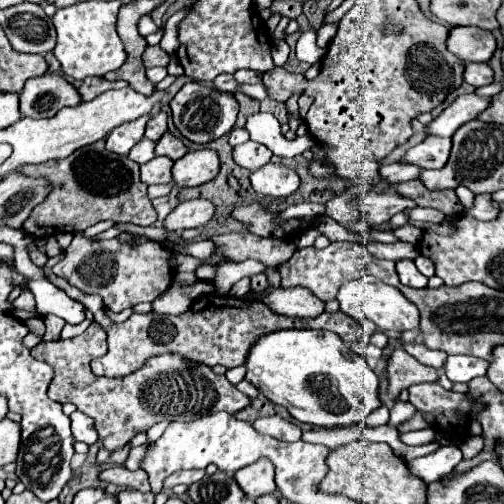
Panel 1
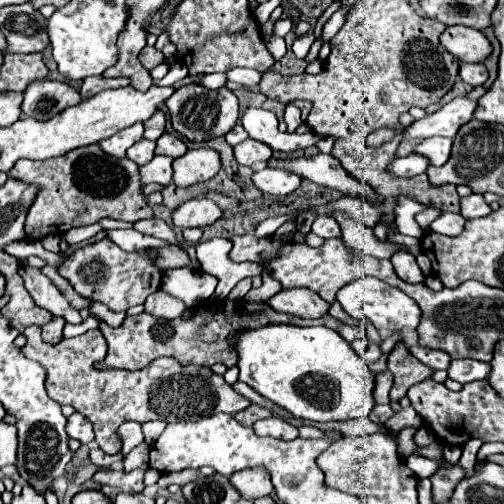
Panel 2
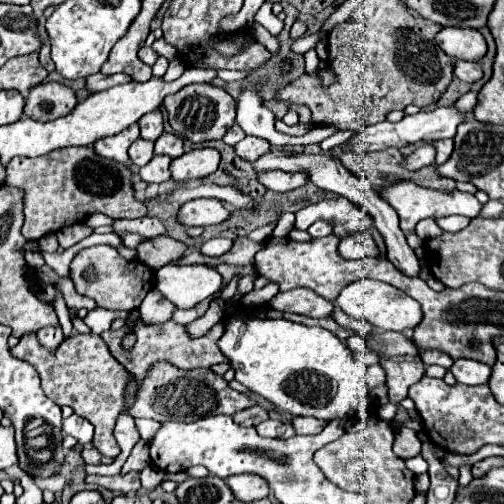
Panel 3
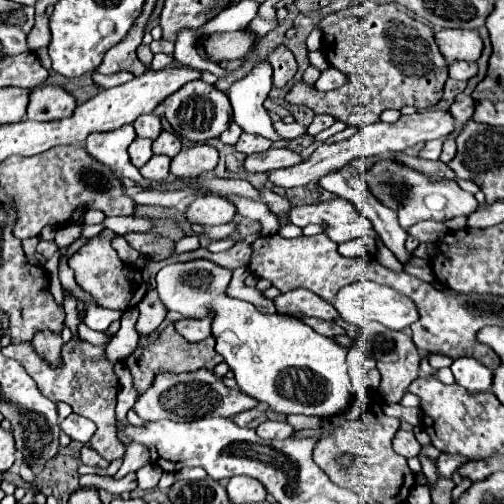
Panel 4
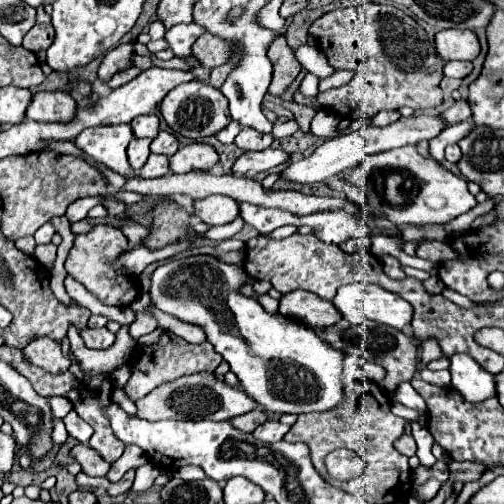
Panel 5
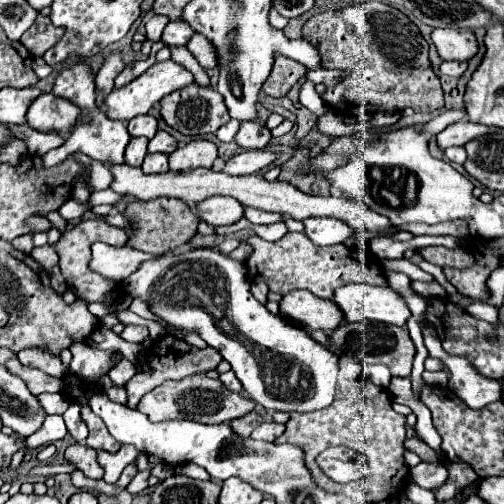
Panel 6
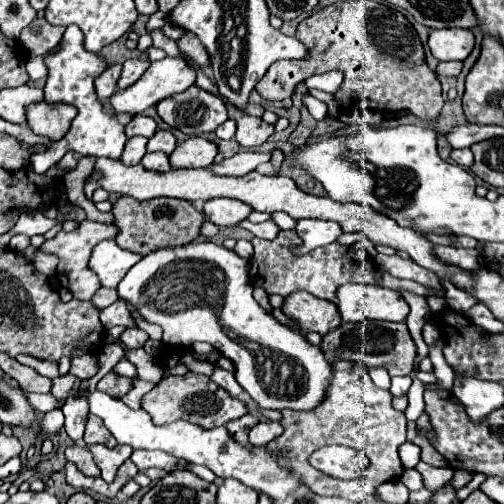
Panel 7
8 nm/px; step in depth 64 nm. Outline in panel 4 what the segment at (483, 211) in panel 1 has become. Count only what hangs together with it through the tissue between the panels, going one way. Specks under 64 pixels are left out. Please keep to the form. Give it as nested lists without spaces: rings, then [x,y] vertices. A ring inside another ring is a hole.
[[[384,160],[374,164],[372,172],[368,176],[364,176],[364,180],[368,182],[372,194],[382,202],[388,204],[388,208],[396,210],[400,226],[404,230],[408,230],[410,226],[414,226],[416,222],[422,220],[436,220],[436,222],[446,222],[454,216],[470,216],[472,212],[476,212],[478,202],[472,194],[464,192],[454,180],[442,180],[442,182],[430,182],[424,174],[410,170],[402,164],[396,164],[392,160]]]

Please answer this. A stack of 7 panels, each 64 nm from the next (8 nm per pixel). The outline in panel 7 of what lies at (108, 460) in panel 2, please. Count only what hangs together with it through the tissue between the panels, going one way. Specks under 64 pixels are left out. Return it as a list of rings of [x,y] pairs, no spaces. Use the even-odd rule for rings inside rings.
[[[70,446],[66,448],[66,460],[76,464],[76,468],[82,472],[82,474],[89,477],[99,477],[100,469],[95,464],[91,452],[86,448],[86,446]]]

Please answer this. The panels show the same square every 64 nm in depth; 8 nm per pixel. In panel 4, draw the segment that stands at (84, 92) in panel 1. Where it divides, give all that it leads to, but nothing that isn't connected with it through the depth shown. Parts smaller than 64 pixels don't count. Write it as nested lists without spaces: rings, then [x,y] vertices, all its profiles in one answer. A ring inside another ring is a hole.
[[[94,72],[92,74],[92,82],[100,88],[114,88],[114,86],[120,86],[120,84],[126,84],[130,82],[134,76],[130,72],[118,72],[118,74],[110,74],[110,76],[104,76],[100,72]]]

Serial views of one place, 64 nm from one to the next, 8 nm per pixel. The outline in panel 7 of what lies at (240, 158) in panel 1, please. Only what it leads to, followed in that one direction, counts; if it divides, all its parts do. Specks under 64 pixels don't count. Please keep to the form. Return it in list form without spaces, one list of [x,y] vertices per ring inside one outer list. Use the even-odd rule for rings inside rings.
[[[228,106],[228,112],[232,118],[236,118],[236,124],[238,124],[238,130],[236,130],[236,140],[238,144],[242,144],[244,148],[254,148],[254,146],[260,146],[268,140],[268,136],[274,132],[274,126],[266,124],[264,120],[260,118],[254,118],[250,114],[244,114],[240,112],[238,108],[232,108]]]

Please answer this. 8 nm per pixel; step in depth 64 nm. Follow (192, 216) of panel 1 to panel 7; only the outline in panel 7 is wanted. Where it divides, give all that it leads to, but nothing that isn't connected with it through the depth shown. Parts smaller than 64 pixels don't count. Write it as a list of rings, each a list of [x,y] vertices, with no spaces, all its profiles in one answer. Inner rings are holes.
[[[212,198],[204,204],[202,212],[206,220],[214,222],[216,226],[228,228],[228,226],[236,226],[242,220],[246,220],[252,208],[248,208],[248,204],[242,204],[234,198]]]

